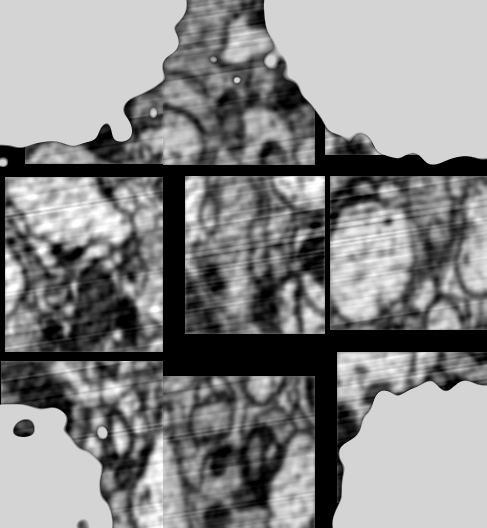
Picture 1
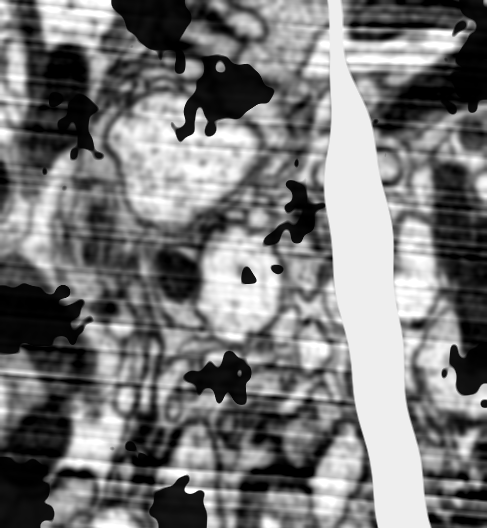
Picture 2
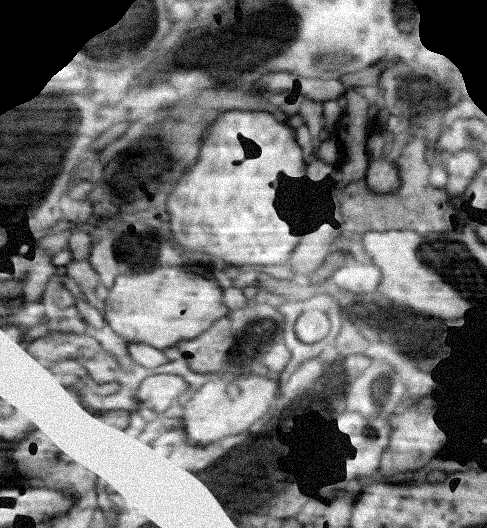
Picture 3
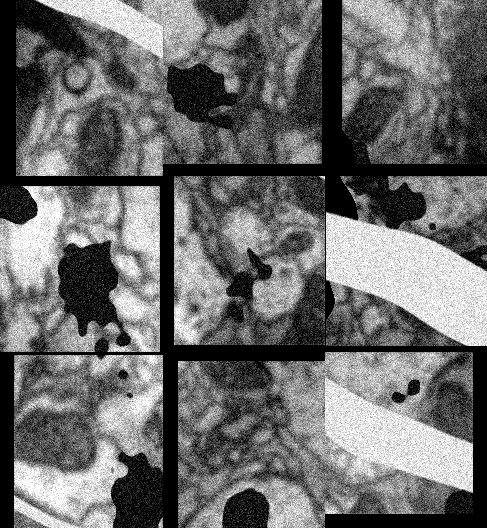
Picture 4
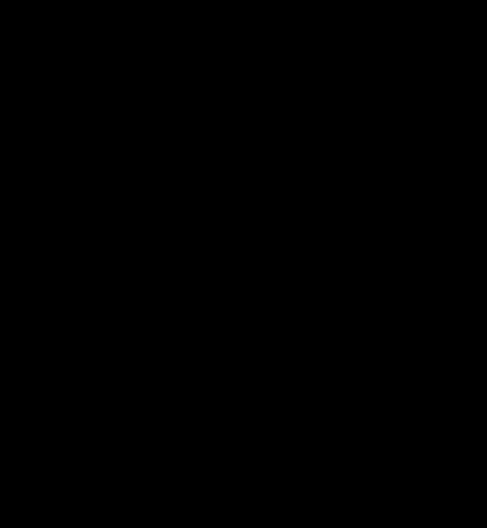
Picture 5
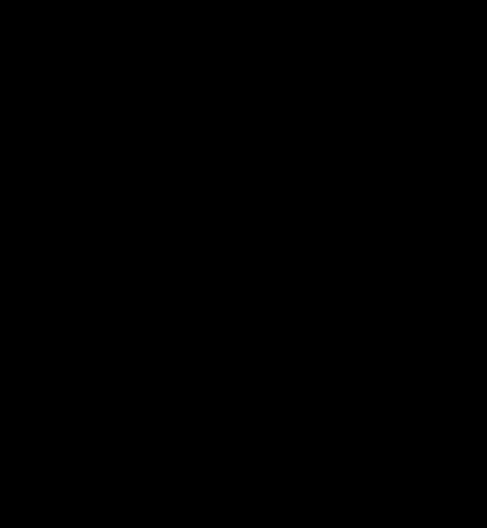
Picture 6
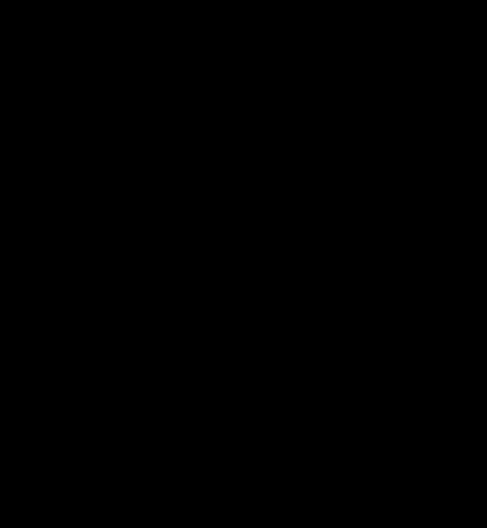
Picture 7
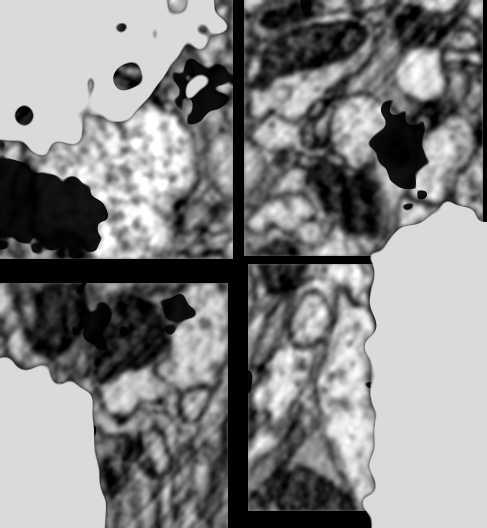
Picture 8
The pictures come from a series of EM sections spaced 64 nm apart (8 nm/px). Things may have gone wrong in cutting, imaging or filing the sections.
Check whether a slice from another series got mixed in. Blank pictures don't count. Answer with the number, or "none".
none

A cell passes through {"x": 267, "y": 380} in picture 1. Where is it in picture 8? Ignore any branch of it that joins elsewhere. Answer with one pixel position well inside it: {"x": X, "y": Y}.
{"x": 308, "y": 324}

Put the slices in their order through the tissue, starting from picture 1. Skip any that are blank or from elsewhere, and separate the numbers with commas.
1, 2, 3, 4, 8

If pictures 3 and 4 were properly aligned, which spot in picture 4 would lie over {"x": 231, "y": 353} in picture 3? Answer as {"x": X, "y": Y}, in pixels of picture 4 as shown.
{"x": 101, "y": 158}

